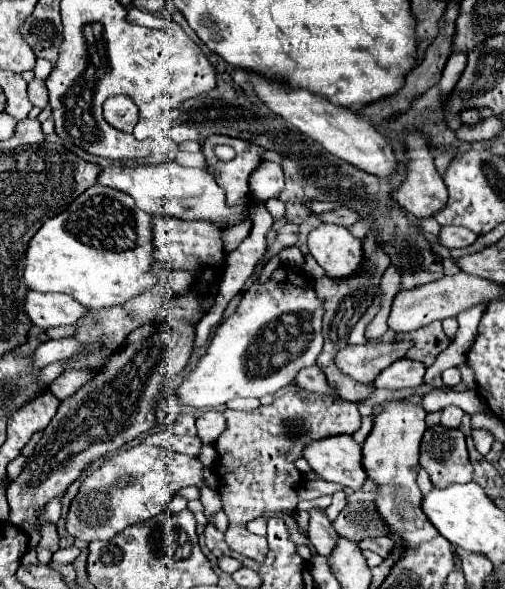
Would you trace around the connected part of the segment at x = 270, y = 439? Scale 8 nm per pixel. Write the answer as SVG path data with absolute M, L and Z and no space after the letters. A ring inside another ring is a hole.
M285 394L285 396L281 396L281 398L275 398L275 402L269 404L269 406L259 406L257 410L251 410L251 412L225 410L223 416L225 416L225 420L227 420L227 428L223 430L223 434L217 438L217 442L215 442L213 446L215 446L215 450L217 450L217 466L215 466L215 468L217 468L217 474L219 474L219 492L221 492L221 500L223 500L223 510L225 510L227 516L229 516L229 526L224 534L224 538L231 550L257 562L262 562L266 558L268 552L267 539L264 536L255 535L247 531L247 522L249 522L249 520L255 520L255 518L259 518L259 516L263 516L265 512L285 514L285 512L295 510L295 508L297 508L297 502L299 502L299 498L297 498L297 488L299 488L299 484L301 484L301 472L297 470L295 460L303 456L303 448L305 448L307 444L315 442L315 440L321 440L321 438L329 438L329 436L337 436L337 434L353 434L353 432L357 432L359 426L361 426L361 414L359 414L359 410L357 410L357 404L347 402L347 400L337 402L337 400L329 400L329 398L325 398L325 396L313 396L313 394L309 394L309 396L305 396L305 398L301 398L299 394Z

